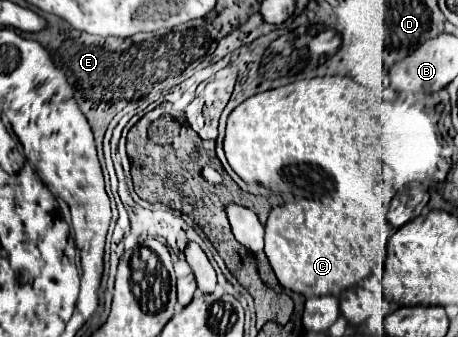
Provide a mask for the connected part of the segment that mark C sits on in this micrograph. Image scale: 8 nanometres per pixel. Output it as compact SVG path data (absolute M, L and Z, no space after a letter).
M301 200L271 210L269 220L265 224L265 256L283 288L303 296L337 296L343 290L357 284L359 280L367 278L375 268L383 264L389 236L391 226L387 222L387 204L367 206L345 200Z

